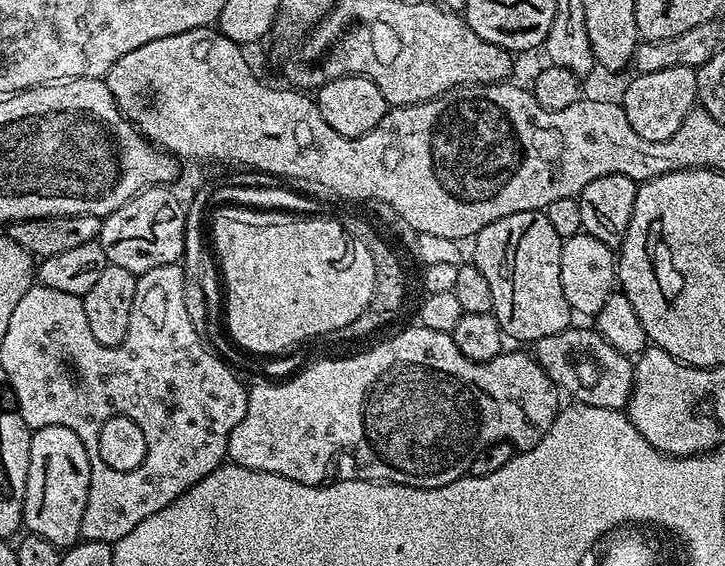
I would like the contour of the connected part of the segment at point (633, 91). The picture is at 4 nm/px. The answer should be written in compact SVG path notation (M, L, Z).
M670 66L666 70L658 70L654 74L636 74L624 88L622 103L626 122L646 142L662 142L682 126L686 114L697 107L696 69L686 66Z

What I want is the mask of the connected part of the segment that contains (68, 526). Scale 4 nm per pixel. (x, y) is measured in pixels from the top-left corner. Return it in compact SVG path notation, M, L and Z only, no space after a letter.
M48 424L45 428L37 428L32 432L30 442L30 466L26 474L26 494L24 495L23 527L29 533L41 536L52 543L55 548L67 550L81 539L82 513L86 510L86 502L90 494L90 458L86 454L86 446L74 430L61 424Z

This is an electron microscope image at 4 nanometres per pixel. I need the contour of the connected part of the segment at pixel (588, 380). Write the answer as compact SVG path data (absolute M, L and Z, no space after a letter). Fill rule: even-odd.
M569 326L558 334L546 334L531 345L531 355L536 357L538 366L546 370L561 393L572 395L578 404L602 406L617 410L627 409L632 396L633 361L620 352L595 327L576 328Z

